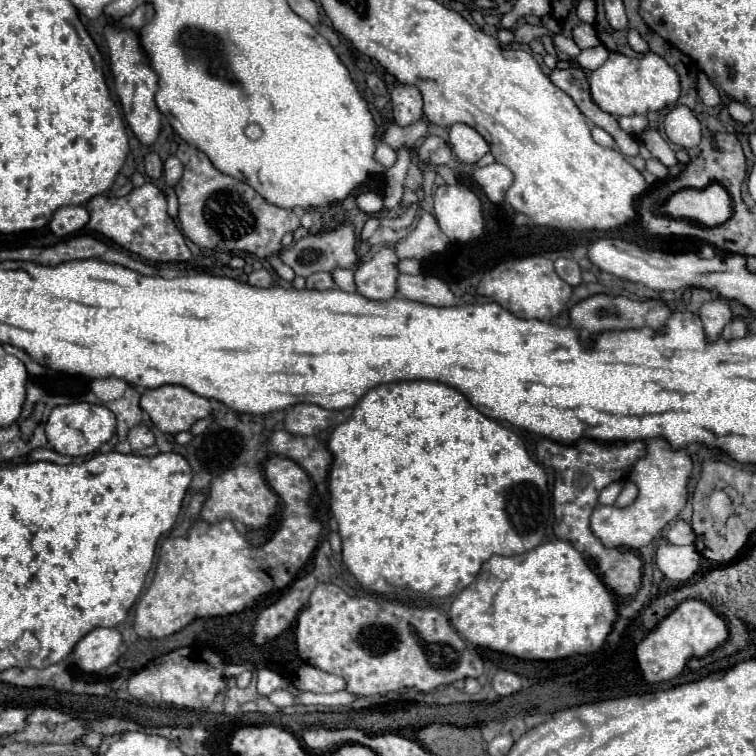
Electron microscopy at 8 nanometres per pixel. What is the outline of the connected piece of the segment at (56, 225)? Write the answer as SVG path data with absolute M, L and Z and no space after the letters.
M84 205L62 207L62 209L58 209L54 213L54 217L52 217L48 227L56 237L66 237L66 235L74 235L80 229L84 229L88 221L90 221L90 215L88 215Z

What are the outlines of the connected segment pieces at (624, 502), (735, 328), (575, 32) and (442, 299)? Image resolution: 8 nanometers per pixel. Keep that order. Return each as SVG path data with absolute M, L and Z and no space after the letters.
M628 481L628 483L624 485L624 489L622 489L622 493L618 495L618 499L616 499L616 505L618 505L618 507L628 507L630 503L634 503L636 495L638 495L638 489L636 489L636 485L634 485L632 481Z
M732 319L732 321L724 327L722 335L724 335L726 339L732 339L732 337L744 337L744 335L748 335L748 325L746 325L742 319Z
M582 23L582 25L574 27L574 29L572 29L572 39L574 39L574 43L576 43L580 49L590 49L590 47L600 45L600 41L598 41L592 25L588 25L588 23Z
M398 275L398 293L410 301L420 301L426 305L456 305L456 297L448 285L432 275Z

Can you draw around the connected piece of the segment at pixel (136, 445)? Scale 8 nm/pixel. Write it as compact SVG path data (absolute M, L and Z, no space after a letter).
M136 425L136 427L130 429L130 433L128 433L128 443L130 443L130 447L132 447L134 453L140 453L140 451L144 451L146 447L152 447L152 445L154 445L154 435L152 435L152 431L150 431L148 427Z

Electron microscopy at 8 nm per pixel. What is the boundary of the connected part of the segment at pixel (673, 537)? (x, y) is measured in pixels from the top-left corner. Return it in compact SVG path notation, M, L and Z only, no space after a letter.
M676 521L668 531L668 541L672 545L692 545L694 543L694 531L688 523Z

